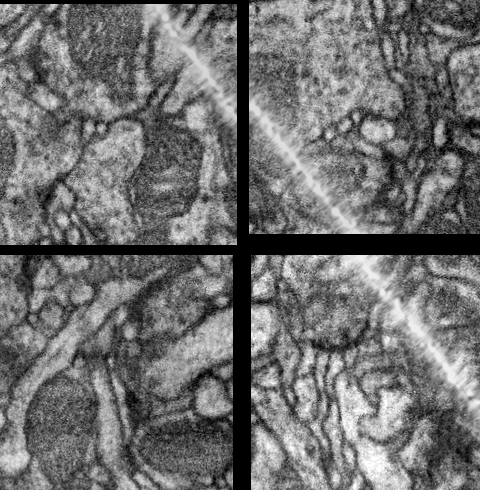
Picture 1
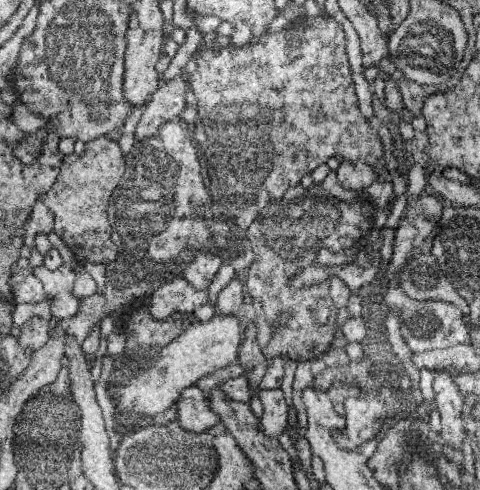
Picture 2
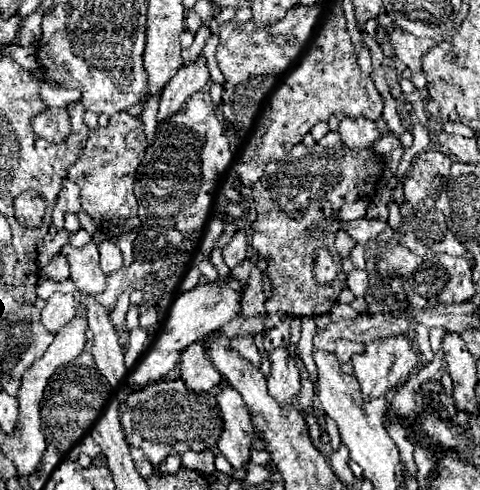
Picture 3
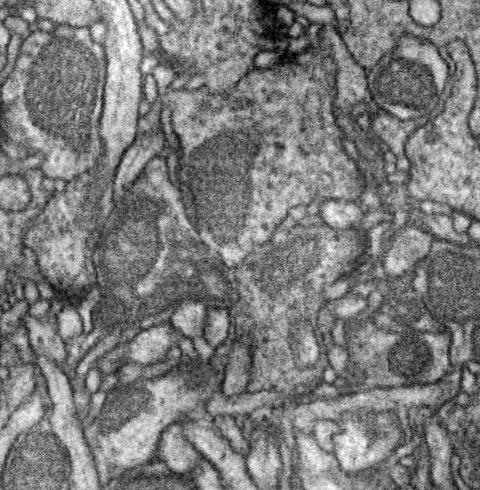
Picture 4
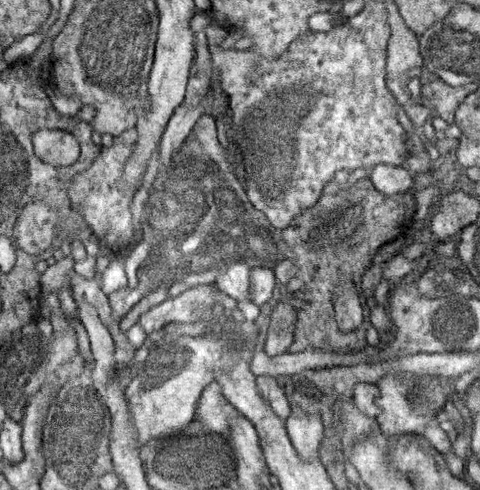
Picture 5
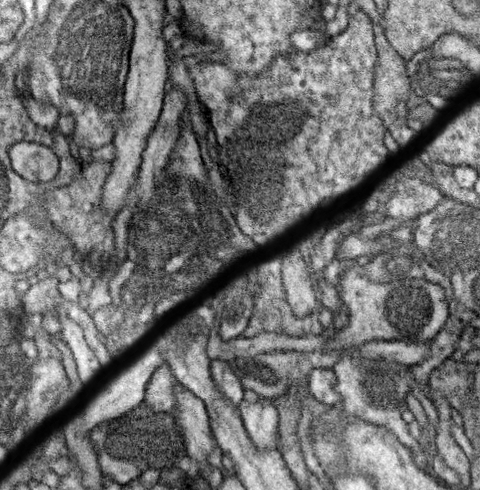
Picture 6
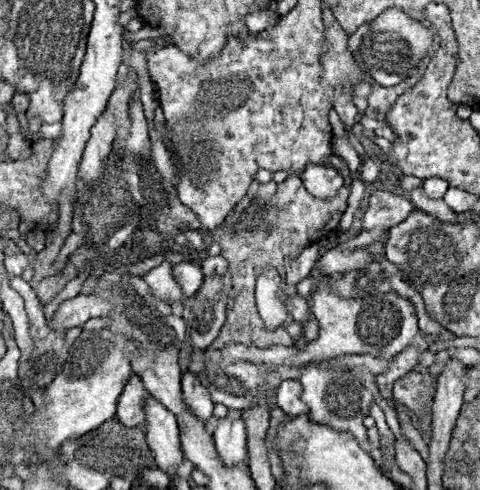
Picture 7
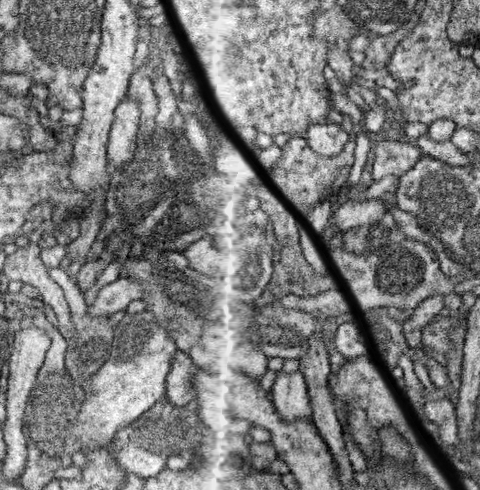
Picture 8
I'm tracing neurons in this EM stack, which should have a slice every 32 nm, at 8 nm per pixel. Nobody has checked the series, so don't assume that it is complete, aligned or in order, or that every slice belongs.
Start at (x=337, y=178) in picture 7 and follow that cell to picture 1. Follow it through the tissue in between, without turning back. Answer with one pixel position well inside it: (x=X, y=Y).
(x=376, y=130)

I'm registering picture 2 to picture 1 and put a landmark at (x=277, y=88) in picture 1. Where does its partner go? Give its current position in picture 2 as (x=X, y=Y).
(x=254, y=134)

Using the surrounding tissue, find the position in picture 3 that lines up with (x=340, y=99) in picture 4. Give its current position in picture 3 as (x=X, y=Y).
(x=355, y=16)

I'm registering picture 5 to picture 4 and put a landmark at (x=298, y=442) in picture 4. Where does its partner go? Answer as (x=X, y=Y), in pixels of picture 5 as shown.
(x=339, y=404)

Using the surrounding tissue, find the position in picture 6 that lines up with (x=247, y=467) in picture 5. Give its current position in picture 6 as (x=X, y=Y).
(x=198, y=447)

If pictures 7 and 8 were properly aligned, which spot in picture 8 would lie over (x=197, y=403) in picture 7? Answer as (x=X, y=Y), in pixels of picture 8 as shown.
(x=247, y=360)

